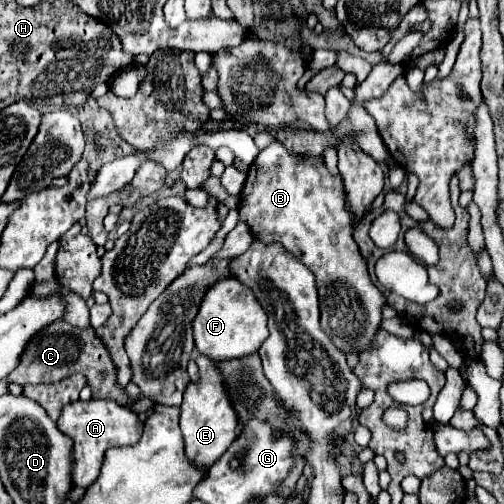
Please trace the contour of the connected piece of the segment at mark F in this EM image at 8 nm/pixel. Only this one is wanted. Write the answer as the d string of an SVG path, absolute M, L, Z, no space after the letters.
M221 279L207 289L193 319L193 339L201 355L217 363L225 359L239 359L241 355L255 353L267 337L267 315L249 287L233 279Z

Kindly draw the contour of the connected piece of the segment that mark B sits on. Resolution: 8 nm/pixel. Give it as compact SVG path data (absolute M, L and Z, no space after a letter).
M273 141L257 155L257 159L249 167L247 181L241 191L239 213L241 221L251 227L257 239L261 239L263 243L279 241L289 253L297 255L299 261L315 275L321 305L321 329L329 335L333 345L345 355L369 349L383 319L381 311L385 305L385 295L373 285L367 273L367 261L359 253L359 247L353 239L353 223L349 213L345 211L345 191L341 179L333 177L323 161L295 159L279 141Z

